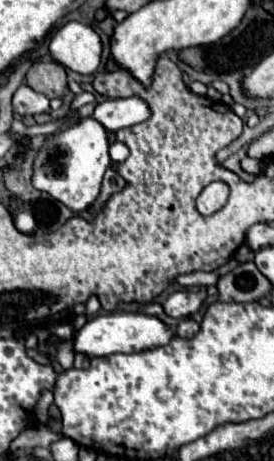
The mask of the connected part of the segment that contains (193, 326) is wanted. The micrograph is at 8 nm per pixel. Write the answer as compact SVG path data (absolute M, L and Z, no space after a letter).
M191 318L181 320L179 326L177 326L177 336L179 338L193 338L197 332L199 332L199 324L195 320L191 320Z

